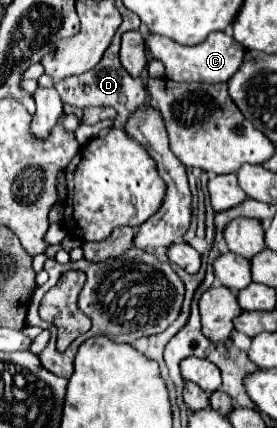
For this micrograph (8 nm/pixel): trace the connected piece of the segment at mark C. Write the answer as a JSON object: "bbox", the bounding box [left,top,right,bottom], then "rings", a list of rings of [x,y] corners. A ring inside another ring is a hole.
{"bbox":[147,32,245,82],"rings":[[[211,32],[207,40],[197,46],[181,46],[163,36],[149,36],[147,48],[155,60],[165,64],[165,76],[173,82],[227,82],[239,70],[245,56],[245,48],[241,48],[241,44],[237,44],[237,40],[225,32]]]}

